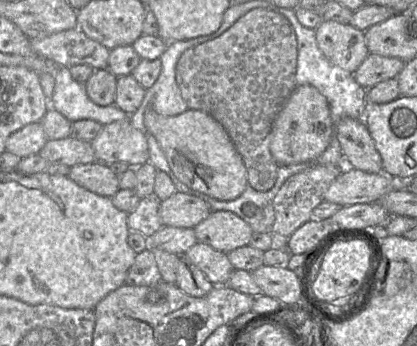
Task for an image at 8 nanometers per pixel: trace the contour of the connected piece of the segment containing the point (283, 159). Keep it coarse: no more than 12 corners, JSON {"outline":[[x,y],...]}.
{"outline":[[297,85],[276,115],[278,165],[315,162],[334,134],[317,88]]}

